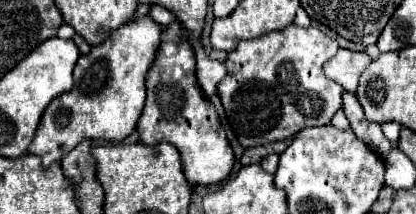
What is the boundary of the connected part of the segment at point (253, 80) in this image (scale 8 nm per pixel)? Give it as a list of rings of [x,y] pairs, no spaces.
[[[288,25],[282,31],[270,31],[254,41],[242,41],[234,51],[230,51],[226,59],[228,75],[220,81],[218,93],[222,97],[222,105],[226,109],[228,121],[240,145],[242,147],[266,145],[272,141],[282,141],[298,129],[328,125],[332,115],[342,107],[342,93],[344,93],[344,89],[338,83],[326,79],[322,71],[324,61],[334,57],[336,51],[338,43],[324,31],[316,27],[302,29],[296,25]]]

